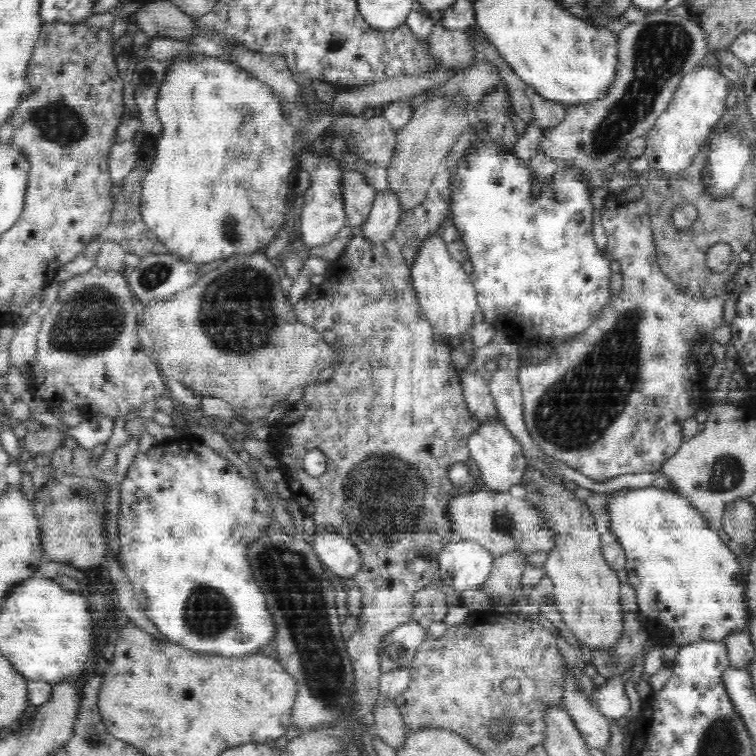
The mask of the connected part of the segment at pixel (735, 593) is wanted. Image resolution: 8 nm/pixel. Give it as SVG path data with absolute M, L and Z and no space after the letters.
M643 487L637 489L624 489L616 496L611 498L610 524L609 530L614 531L618 535L618 540L625 550L626 569L629 583L637 594L637 603L639 613L644 618L644 623L647 628L648 638L659 648L667 645L686 645L698 643L702 640L724 640L728 636L736 633L744 633L750 630L752 626L752 609L750 609L747 601L747 579L744 574L744 568L738 561L738 556L730 550L728 544L722 541L718 531L712 530L705 521L704 515L700 510L694 508L694 505L689 502L689 499L680 492L666 491L656 487Z

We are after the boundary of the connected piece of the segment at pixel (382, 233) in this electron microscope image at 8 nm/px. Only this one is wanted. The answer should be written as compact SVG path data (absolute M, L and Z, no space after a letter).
M393 188L381 190L374 201L367 223L360 230L356 230L355 234L361 234L374 242L388 240L398 228L403 212L404 205L398 191Z

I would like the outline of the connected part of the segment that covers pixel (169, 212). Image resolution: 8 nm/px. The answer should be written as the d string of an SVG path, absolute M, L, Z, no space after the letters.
M198 57L190 59L188 62L185 62L185 59L174 60L174 64L170 65L167 77L160 87L157 109L164 130L159 135L154 162L148 175L144 177L141 213L146 226L158 235L159 240L167 248L167 252L174 255L178 261L192 264L195 268L206 269L216 264L212 260L228 258L230 254L252 254L252 252L268 246L284 224L284 214L288 203L287 195L290 193L292 185L290 173L297 165L296 155L293 152L295 133L292 125L284 118L279 98L275 96L272 89L262 84L262 81L250 75L248 71L241 69L236 63L228 60L217 57Z

